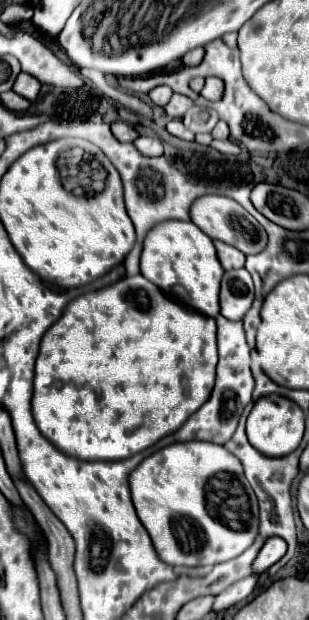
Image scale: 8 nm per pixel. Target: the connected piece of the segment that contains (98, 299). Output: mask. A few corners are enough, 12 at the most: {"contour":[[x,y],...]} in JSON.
{"contour":[[142,275],[46,331],[32,413],[126,459],[210,397],[216,321]]}

